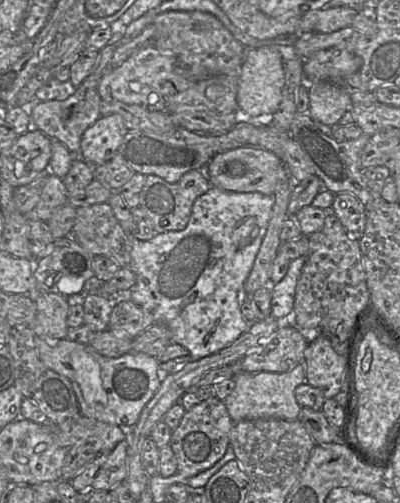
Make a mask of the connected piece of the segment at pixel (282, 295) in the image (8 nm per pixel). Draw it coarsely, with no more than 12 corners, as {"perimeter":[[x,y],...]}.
{"perimeter":[[306,256],[291,260],[283,279],[270,284],[270,317],[294,310]]}

